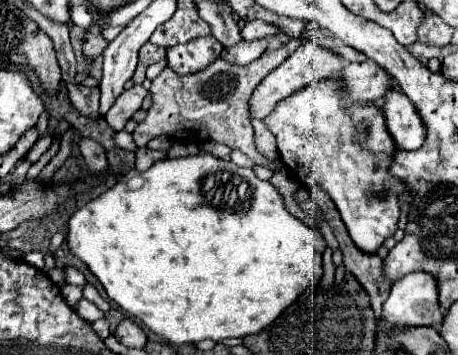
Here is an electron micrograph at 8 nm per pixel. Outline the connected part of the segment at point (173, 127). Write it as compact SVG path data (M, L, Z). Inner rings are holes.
M269 48L261 58L253 60L247 66L233 66L221 58L217 58L209 68L179 76L171 68L165 68L151 84L153 106L147 112L147 118L135 128L133 138L137 146L145 146L151 138L157 136L171 136L175 140L189 140L189 142L202 142L215 140L223 142L233 150L245 152L255 164L265 166L273 172L283 168L279 158L269 160L261 156L255 148L255 132L251 126L249 114L249 98L257 84L285 58L289 56L287 48Z

